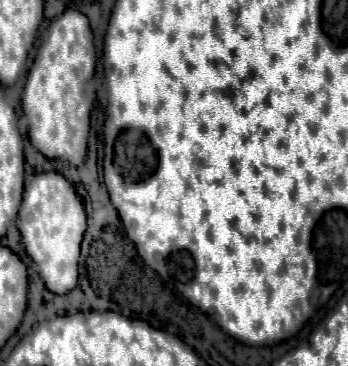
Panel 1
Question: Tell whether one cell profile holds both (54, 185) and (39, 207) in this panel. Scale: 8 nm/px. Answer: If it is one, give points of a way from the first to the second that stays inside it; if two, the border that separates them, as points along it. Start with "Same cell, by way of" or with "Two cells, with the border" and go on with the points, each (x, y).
Same cell, by way of (57, 203)

